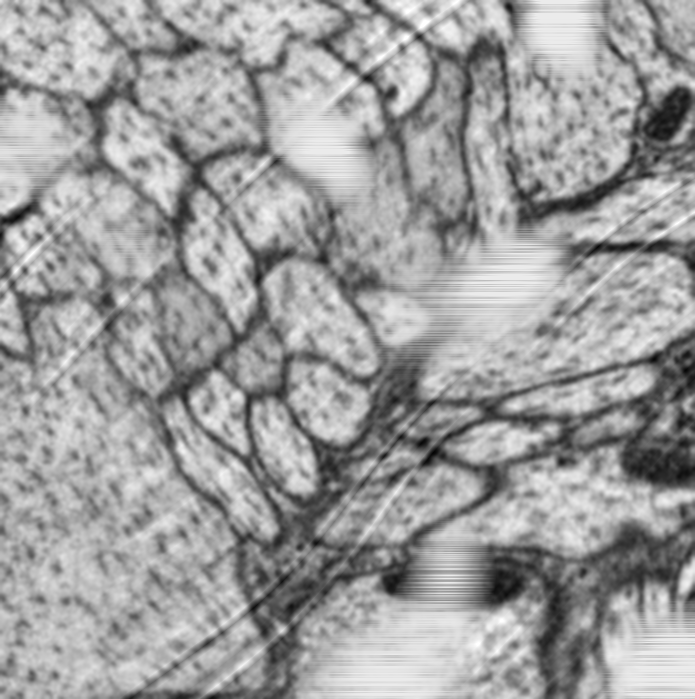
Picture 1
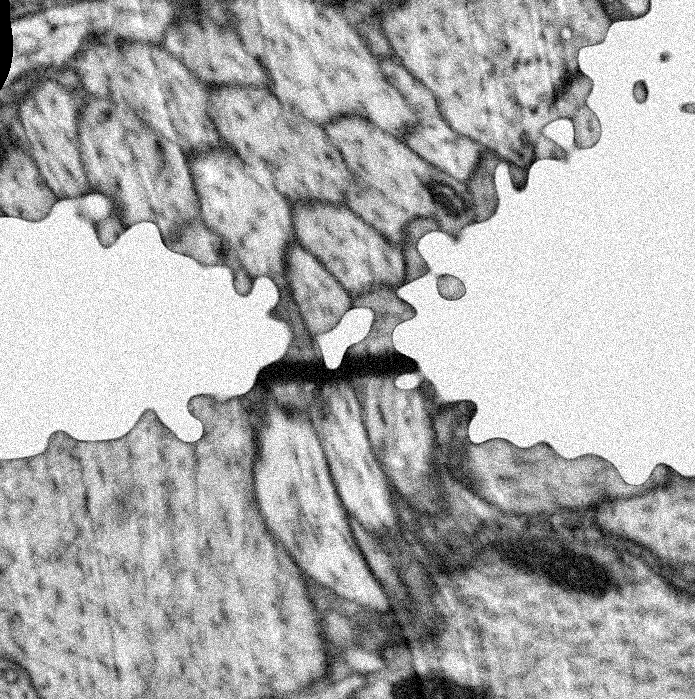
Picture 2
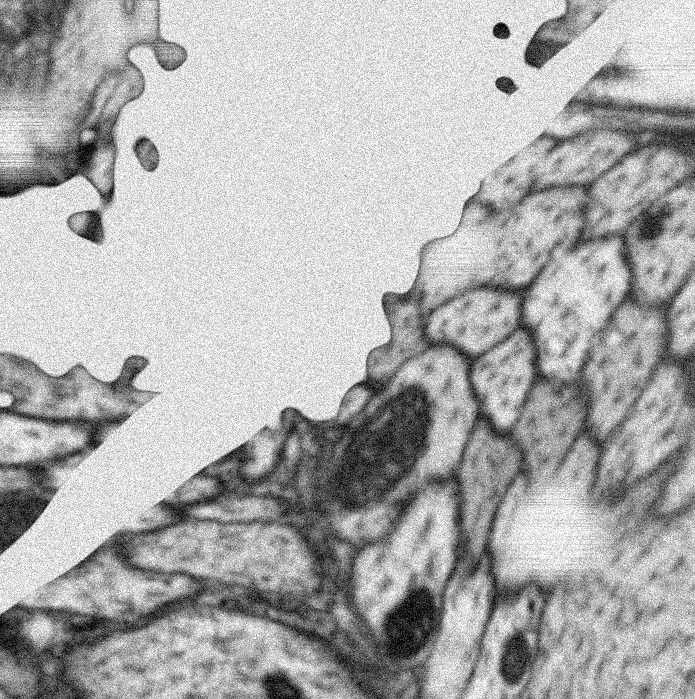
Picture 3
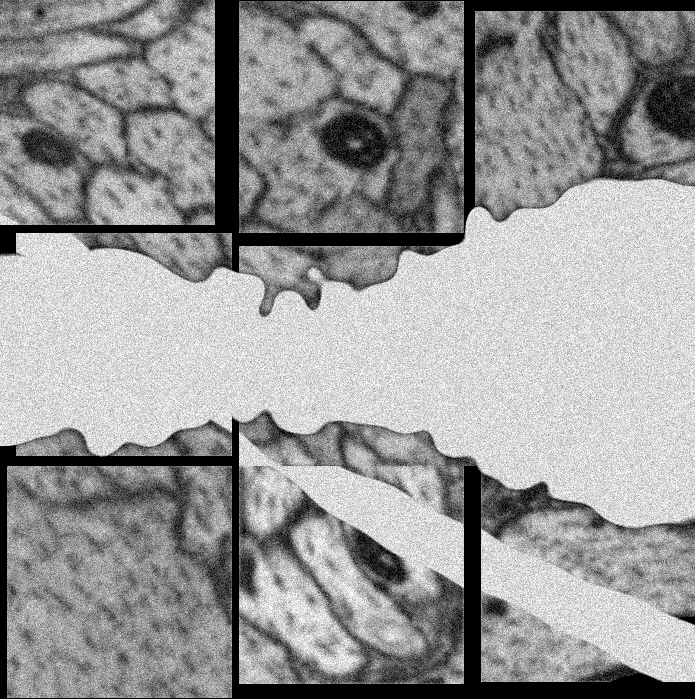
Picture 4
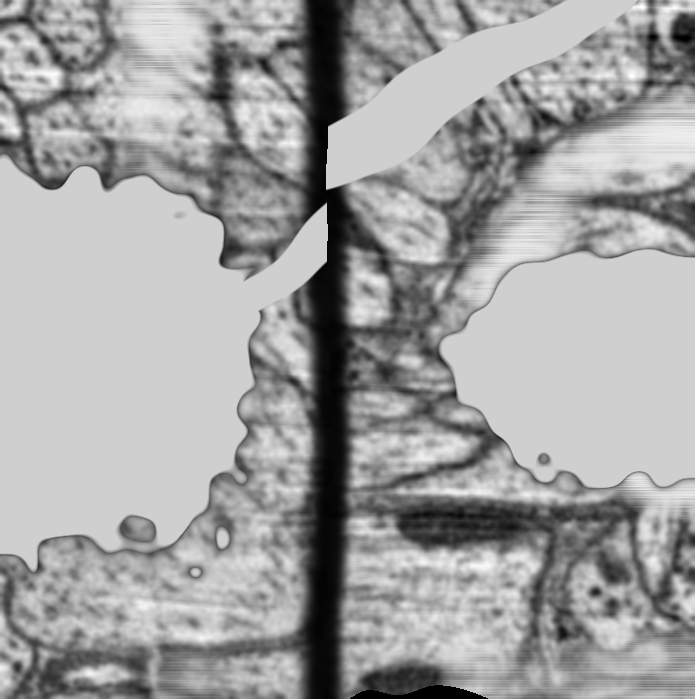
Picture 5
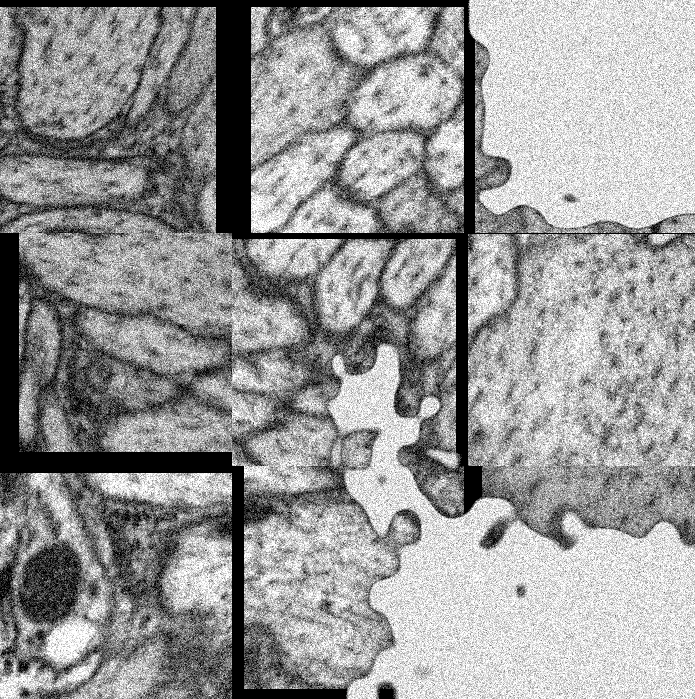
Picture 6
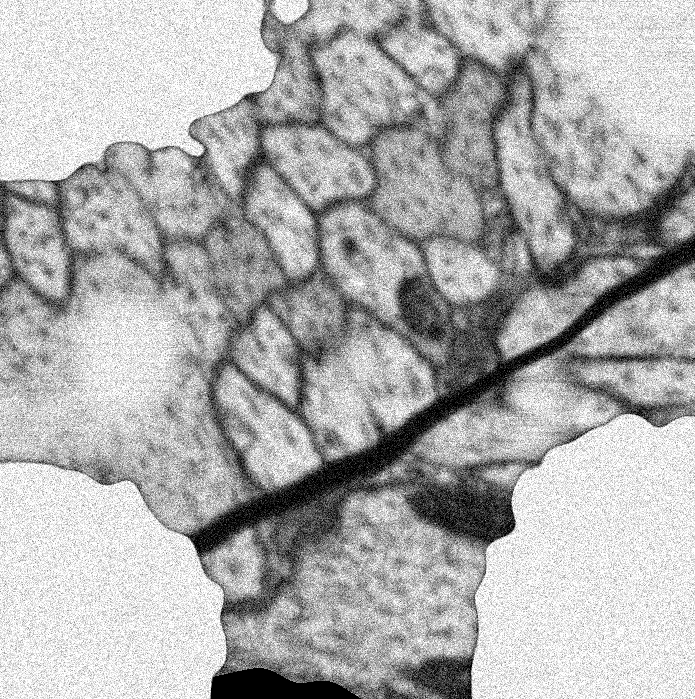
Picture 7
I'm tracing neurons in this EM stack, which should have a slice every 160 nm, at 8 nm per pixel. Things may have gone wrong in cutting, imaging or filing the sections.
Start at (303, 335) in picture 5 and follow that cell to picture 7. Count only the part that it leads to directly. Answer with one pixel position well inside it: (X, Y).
(278, 449)

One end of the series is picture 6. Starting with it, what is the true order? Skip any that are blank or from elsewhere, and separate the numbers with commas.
6, 5, 1, 7, 2, 3, 4

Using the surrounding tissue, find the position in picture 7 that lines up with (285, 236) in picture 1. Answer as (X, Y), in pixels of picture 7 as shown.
(327, 169)

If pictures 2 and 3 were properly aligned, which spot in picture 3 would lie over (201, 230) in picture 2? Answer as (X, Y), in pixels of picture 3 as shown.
(639, 275)

